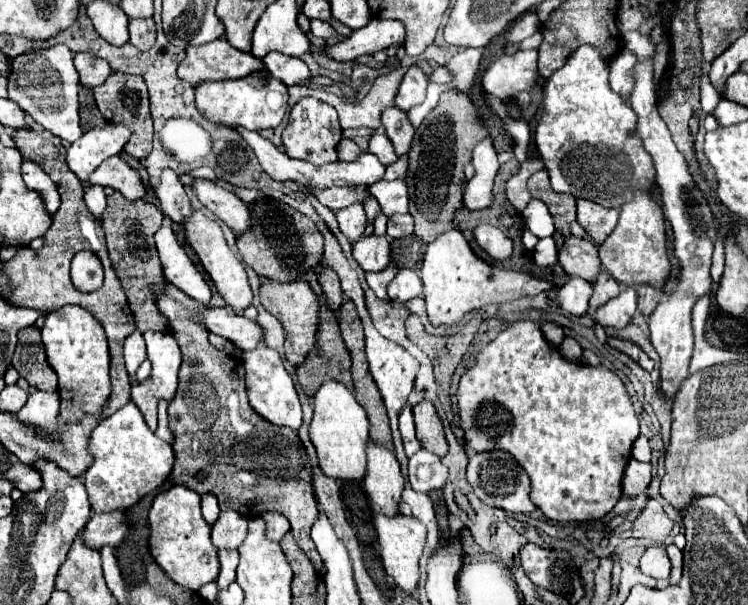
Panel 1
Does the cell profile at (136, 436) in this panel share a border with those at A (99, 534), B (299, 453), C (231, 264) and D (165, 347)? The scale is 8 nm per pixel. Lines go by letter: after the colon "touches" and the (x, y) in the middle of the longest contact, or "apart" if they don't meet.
A: touches (110, 510)
B: touches (174, 461)
C: apart
D: touches (142, 415)

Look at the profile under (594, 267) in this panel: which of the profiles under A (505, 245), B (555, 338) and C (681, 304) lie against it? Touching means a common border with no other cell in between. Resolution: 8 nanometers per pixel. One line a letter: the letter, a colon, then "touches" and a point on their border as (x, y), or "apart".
A: apart
B: apart
C: apart

